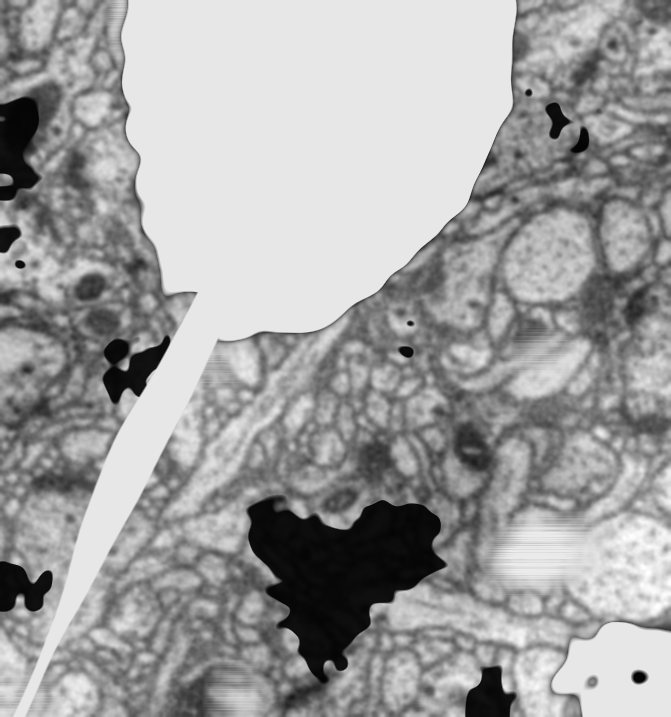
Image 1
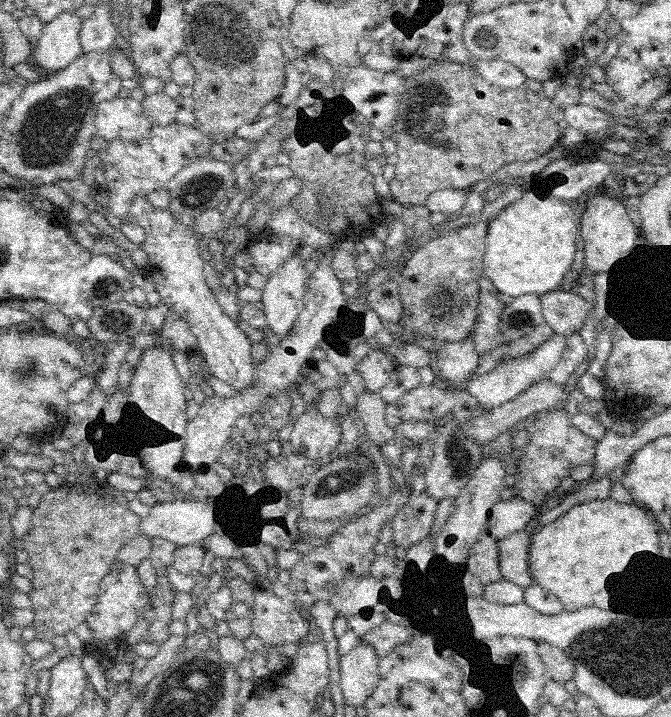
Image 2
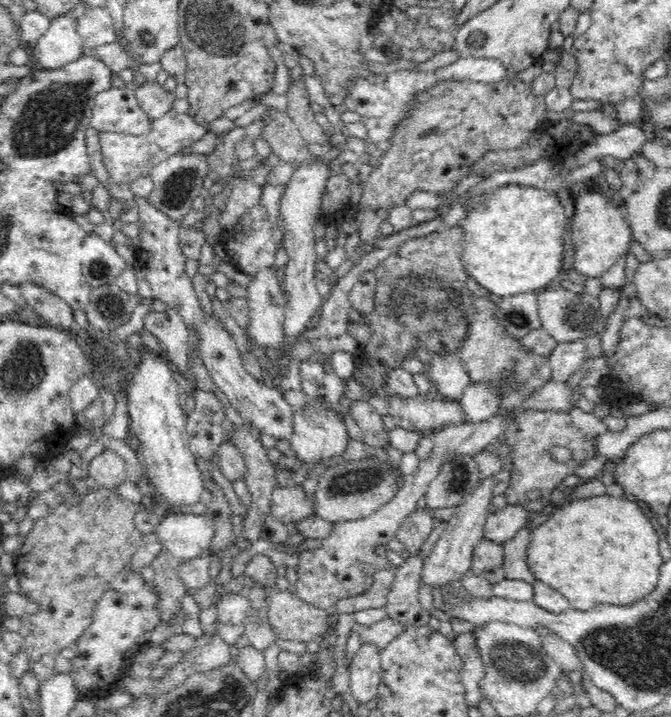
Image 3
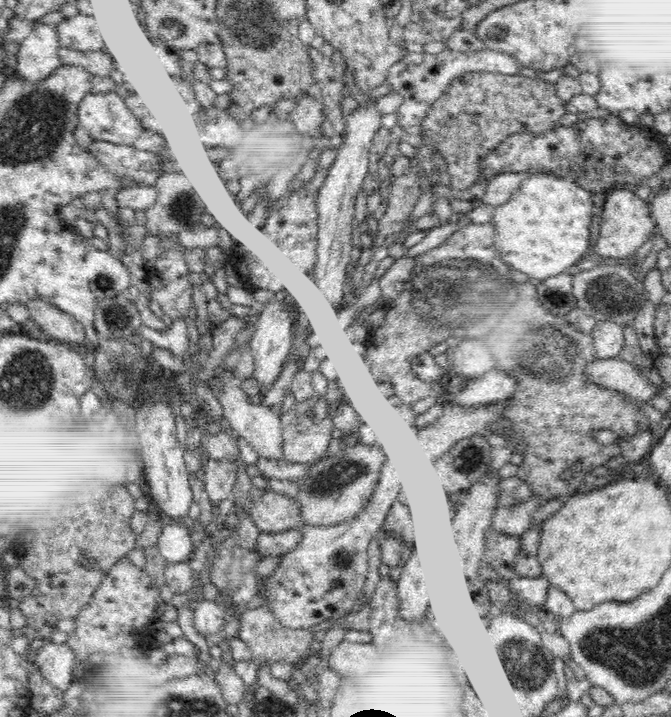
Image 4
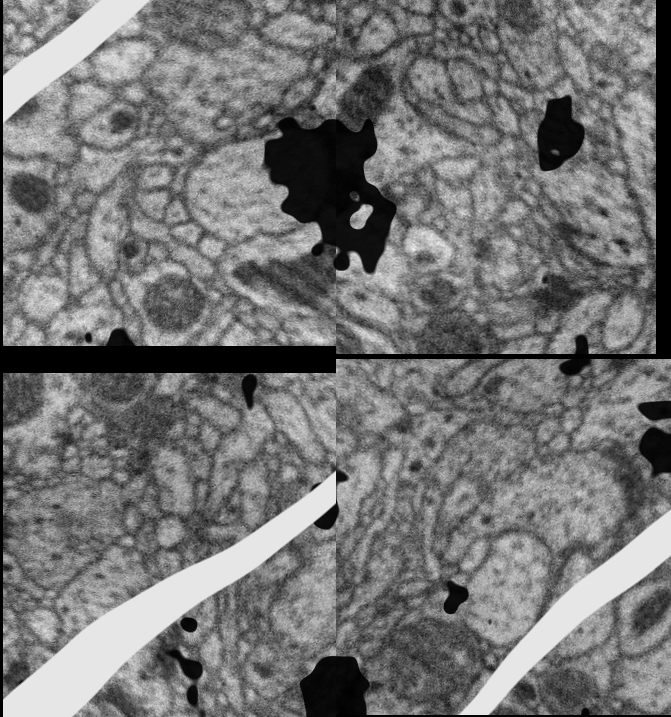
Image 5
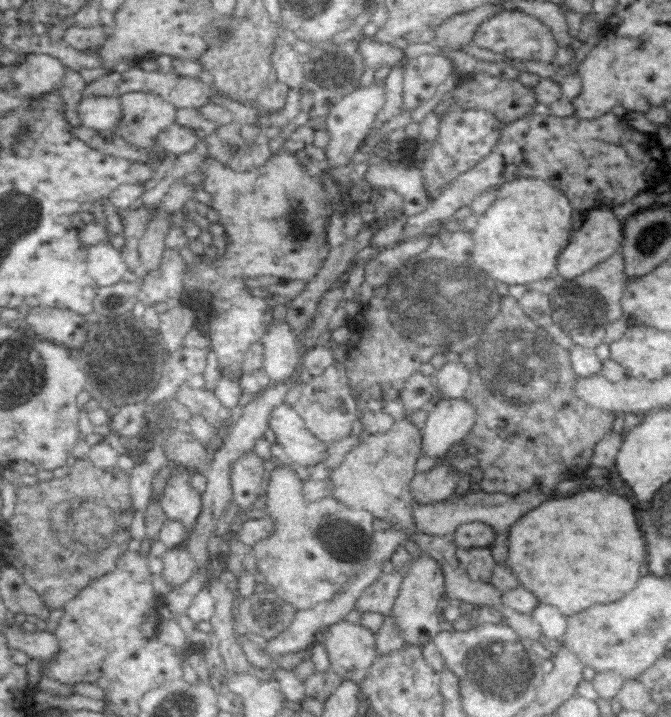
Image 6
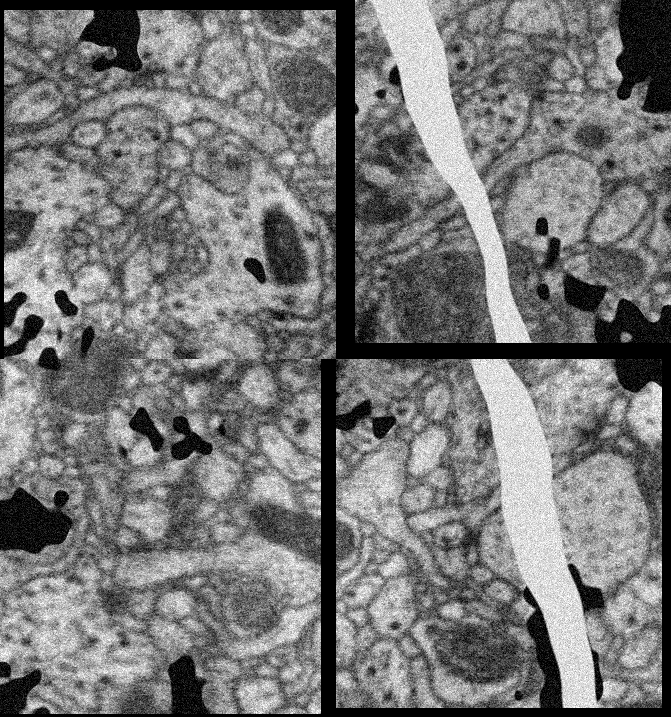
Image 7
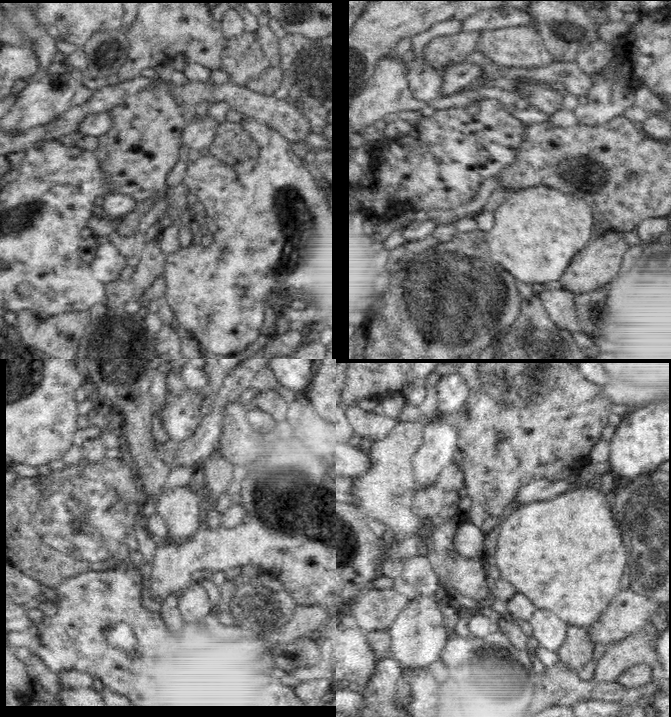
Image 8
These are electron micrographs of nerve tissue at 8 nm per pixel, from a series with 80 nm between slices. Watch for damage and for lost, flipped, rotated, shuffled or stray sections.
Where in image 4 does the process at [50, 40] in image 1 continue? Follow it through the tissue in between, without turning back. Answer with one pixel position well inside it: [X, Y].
[38, 59]

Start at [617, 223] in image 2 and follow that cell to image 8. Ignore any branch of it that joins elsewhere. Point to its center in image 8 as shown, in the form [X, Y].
[599, 264]

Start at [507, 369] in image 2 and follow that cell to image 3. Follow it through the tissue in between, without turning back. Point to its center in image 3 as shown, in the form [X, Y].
[478, 404]

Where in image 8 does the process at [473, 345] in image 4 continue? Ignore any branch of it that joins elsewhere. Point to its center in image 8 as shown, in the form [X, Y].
[453, 394]

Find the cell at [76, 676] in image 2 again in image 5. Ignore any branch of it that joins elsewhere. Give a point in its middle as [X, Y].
[42, 621]

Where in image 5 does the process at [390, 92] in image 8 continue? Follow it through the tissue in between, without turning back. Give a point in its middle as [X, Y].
[636, 114]

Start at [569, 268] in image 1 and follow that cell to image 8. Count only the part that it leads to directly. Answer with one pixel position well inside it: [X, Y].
[539, 228]

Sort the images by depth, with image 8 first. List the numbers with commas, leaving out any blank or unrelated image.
8, 7, 6, 5, 4, 3, 2, 1

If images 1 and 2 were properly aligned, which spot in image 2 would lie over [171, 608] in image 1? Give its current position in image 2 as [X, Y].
[153, 601]

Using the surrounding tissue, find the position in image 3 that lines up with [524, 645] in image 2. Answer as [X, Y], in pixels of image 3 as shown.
[533, 640]

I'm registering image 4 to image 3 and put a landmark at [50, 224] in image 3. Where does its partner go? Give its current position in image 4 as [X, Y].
[49, 238]

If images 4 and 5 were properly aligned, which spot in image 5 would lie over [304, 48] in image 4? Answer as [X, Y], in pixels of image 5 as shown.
[560, 44]

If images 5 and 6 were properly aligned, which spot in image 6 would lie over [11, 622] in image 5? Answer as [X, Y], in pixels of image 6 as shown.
[20, 656]

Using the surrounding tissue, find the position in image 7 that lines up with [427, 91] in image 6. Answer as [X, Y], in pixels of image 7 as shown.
[461, 76]

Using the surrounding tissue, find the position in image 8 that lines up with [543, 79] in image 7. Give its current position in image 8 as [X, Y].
[531, 111]

